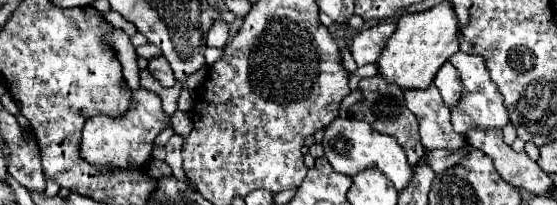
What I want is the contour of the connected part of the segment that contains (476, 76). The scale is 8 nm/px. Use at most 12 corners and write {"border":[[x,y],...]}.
{"border":[[450,56],[462,82],[450,108],[454,132],[508,124],[498,86],[484,60]]}

